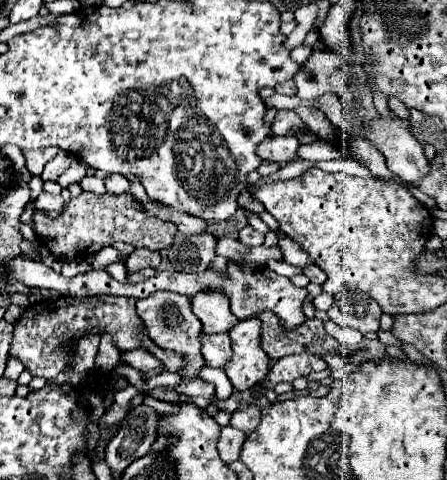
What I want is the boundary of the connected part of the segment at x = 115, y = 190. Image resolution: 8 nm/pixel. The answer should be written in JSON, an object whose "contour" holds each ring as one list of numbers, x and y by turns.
{"contour":[[111,174,104,180,107,191,114,195,119,195,127,192,130,187,130,182,121,174]]}

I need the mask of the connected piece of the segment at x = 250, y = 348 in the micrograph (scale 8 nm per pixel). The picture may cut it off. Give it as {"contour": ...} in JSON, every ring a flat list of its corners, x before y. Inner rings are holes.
{"contour":[[257,317,239,321,229,331,233,355,225,363,223,371,227,373,235,391,253,389,265,379,269,357,261,349,259,333,261,333,261,321]]}

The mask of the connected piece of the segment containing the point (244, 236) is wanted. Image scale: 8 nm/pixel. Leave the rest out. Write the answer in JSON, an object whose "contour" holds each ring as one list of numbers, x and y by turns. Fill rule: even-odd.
{"contour":[[243,227,241,231,239,231,239,241,243,243,243,245,249,245,249,247,255,247,255,245,263,245,263,239,265,239,265,235,263,233,259,233,259,231,255,231,253,227]]}

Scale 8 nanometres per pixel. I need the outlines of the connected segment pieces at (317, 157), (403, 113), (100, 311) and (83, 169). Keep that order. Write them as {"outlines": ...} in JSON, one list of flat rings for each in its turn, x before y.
{"outlines":[[[319,139,319,141,315,141,315,143,311,143,311,145,301,145,299,149,297,149,297,157,299,159,307,159,307,161,323,161,323,159,337,159,341,153,331,145,331,143,327,143,327,141,323,141,323,139]],[[396,97,388,98,388,105,392,112,397,115,399,118,408,120,409,119,409,109]],[[101,295,101,297,87,297,87,299,59,299,59,301,49,301,49,303,39,303,29,317,21,317,19,323,15,325,9,357,19,359,25,369,33,377,45,377,47,381,55,379,57,373,61,373,67,365,67,351,61,347,67,345,69,341,81,341,87,333,107,333,111,335,115,347,121,353,133,351,133,349,145,349,153,357,157,357,167,371,179,373,181,365,185,365,185,359,179,353,165,353,163,349,157,349,153,341,143,333,143,321,135,313,135,299,133,297,111,297,111,295]],[[75,159,70,167,59,177,58,183,62,188,73,183,79,183,81,179,86,176,88,168,89,165,87,165,84,161]]]}

